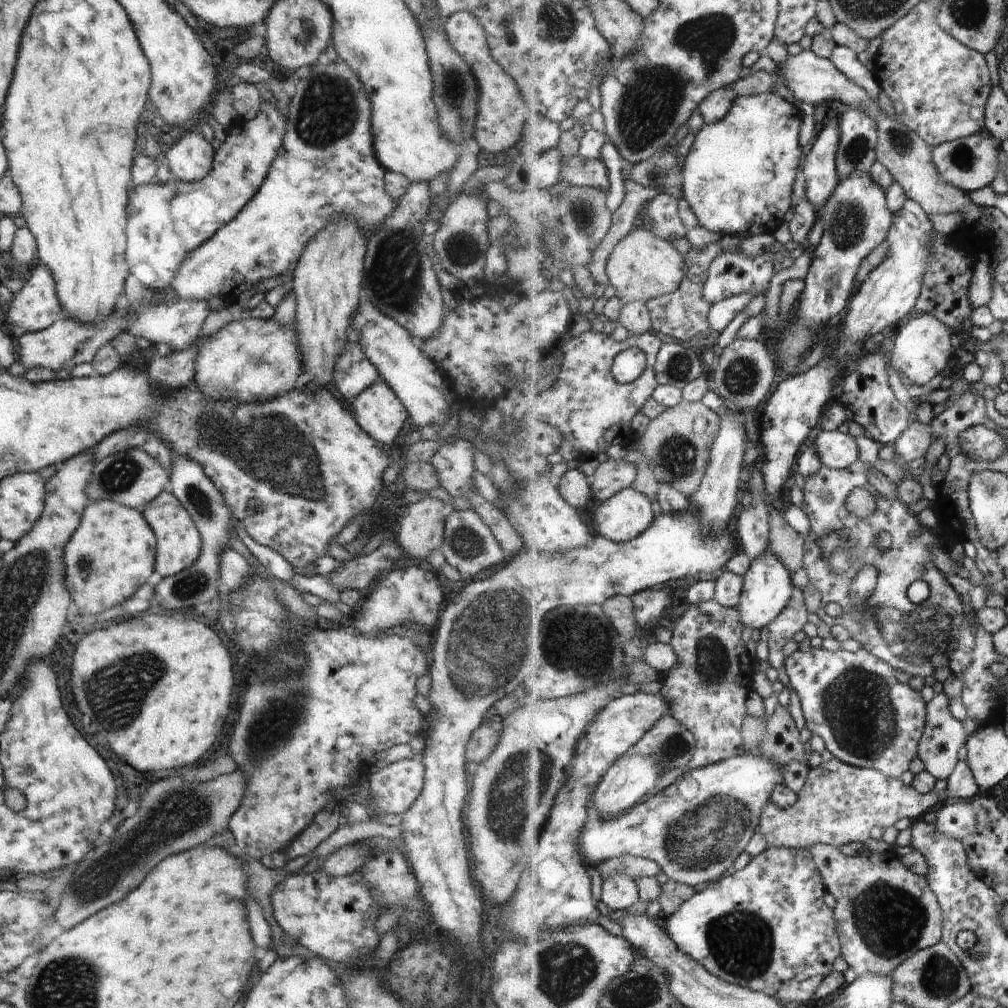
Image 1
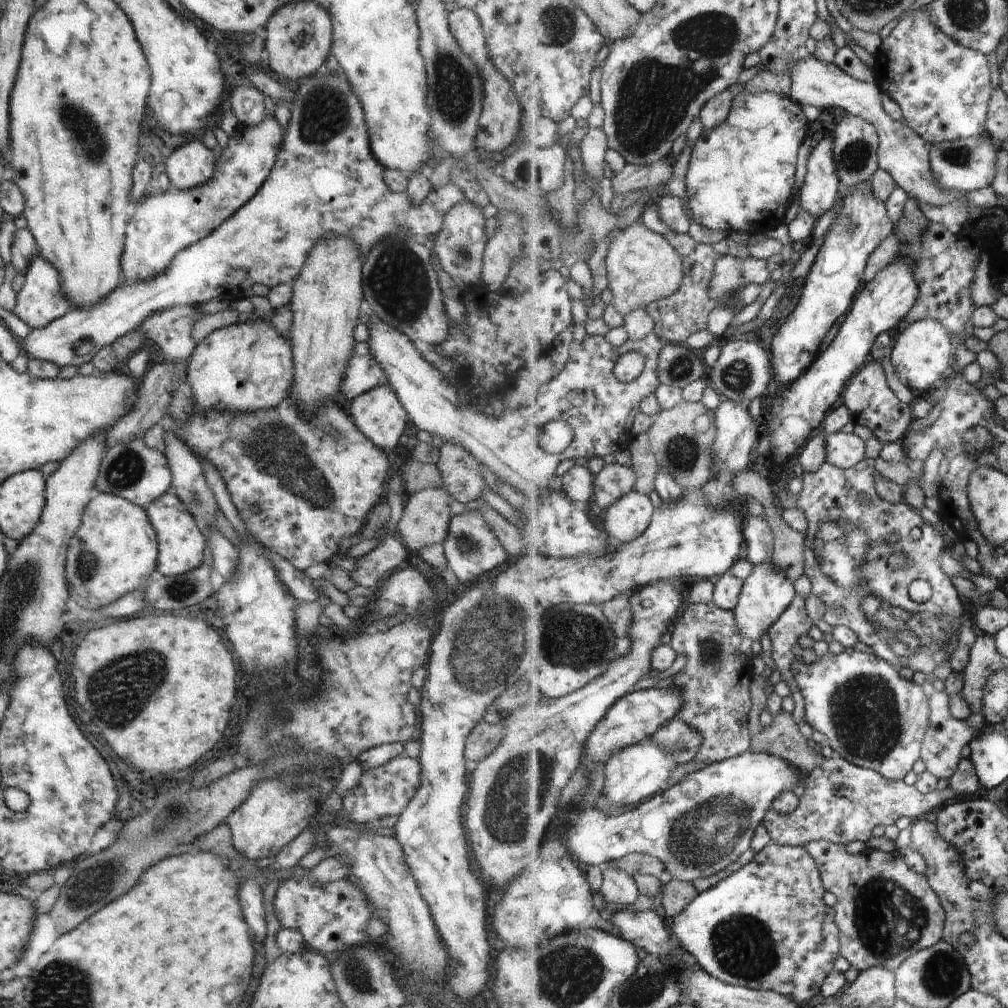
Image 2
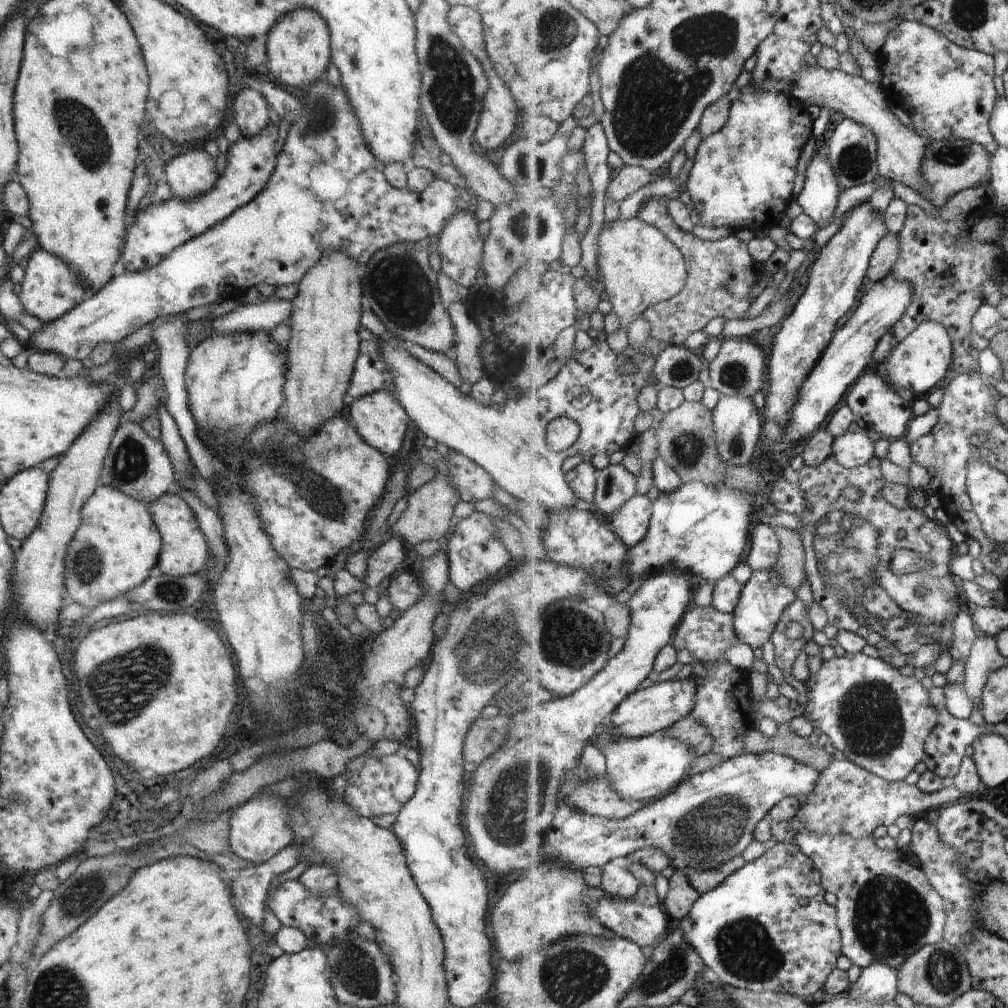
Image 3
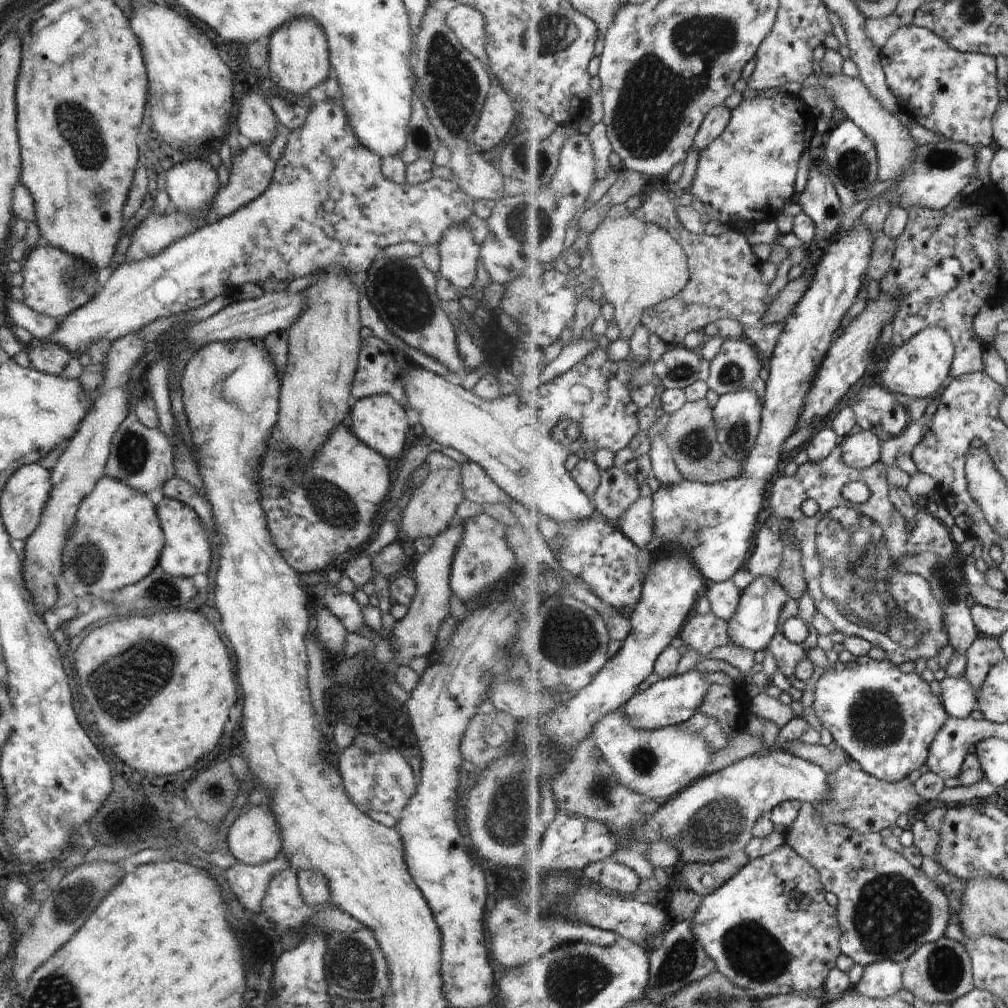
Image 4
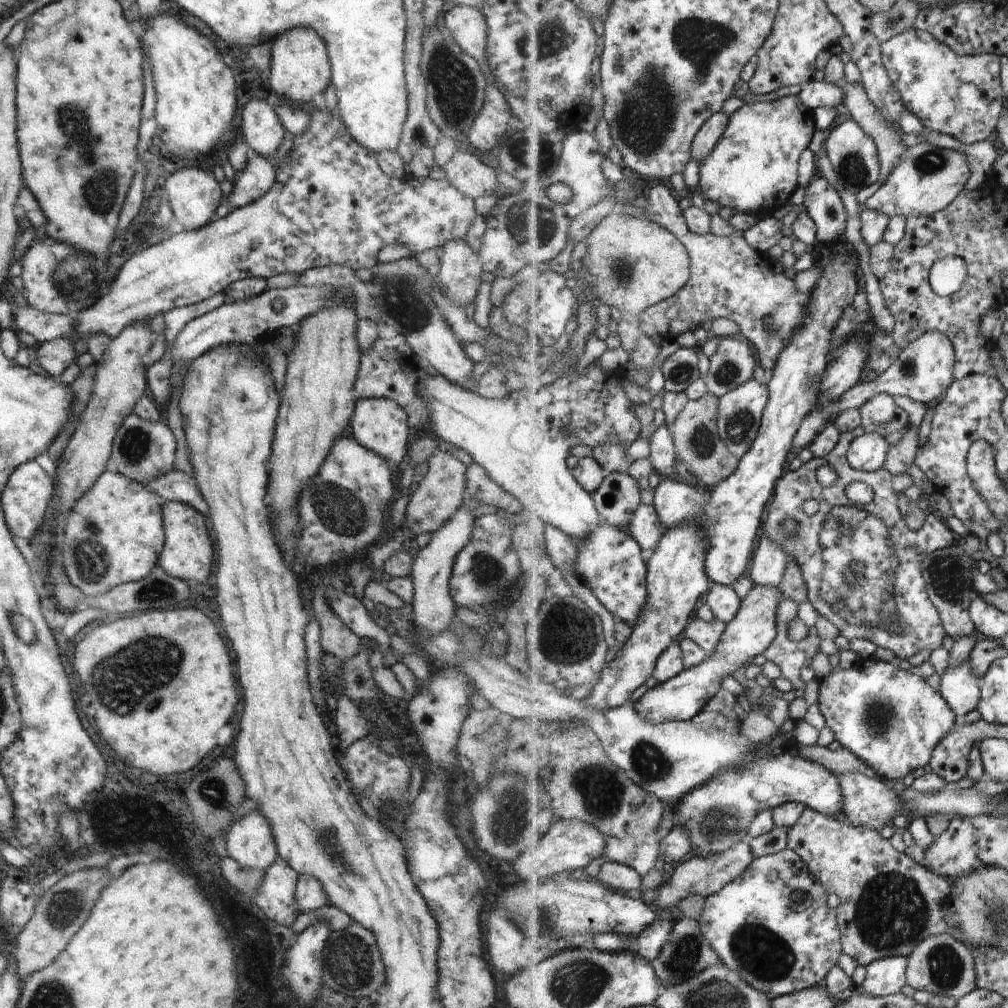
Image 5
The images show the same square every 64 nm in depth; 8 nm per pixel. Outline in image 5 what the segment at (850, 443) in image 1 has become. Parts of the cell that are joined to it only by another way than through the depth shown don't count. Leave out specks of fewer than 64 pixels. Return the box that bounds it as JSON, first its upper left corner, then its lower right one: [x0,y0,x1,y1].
[849,433,891,471]

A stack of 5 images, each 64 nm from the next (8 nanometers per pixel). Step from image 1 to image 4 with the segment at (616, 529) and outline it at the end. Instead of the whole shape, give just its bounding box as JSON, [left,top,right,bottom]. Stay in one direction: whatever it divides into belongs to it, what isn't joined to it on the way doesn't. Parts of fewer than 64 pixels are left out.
[620,496,655,550]

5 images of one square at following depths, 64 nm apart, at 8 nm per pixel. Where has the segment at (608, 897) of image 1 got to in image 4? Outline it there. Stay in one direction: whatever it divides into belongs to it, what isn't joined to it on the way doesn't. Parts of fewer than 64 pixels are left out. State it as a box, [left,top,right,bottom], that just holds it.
[600,859,641,894]

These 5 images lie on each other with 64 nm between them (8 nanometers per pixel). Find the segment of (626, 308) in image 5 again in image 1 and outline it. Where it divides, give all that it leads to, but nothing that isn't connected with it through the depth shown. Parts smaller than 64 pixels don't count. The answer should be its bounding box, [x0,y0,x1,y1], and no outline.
[605,223,685,306]

